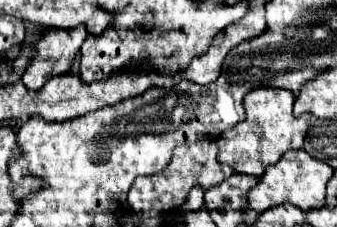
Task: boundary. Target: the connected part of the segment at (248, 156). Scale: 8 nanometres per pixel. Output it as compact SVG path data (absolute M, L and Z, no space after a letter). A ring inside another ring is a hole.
M256 88L244 96L246 120L226 130L218 138L218 162L228 164L234 172L260 178L264 170L276 164L286 150L300 150L306 130L308 114L296 118L292 114L294 94L280 88Z

